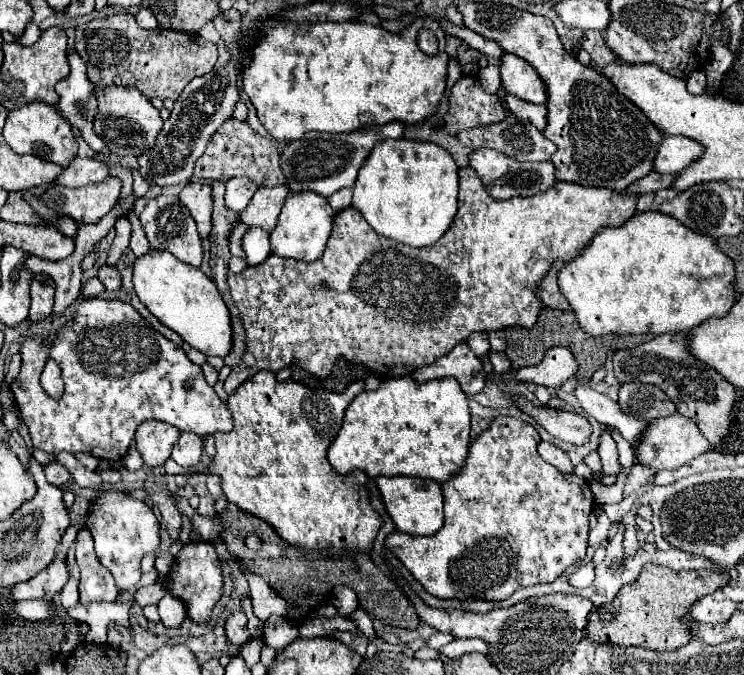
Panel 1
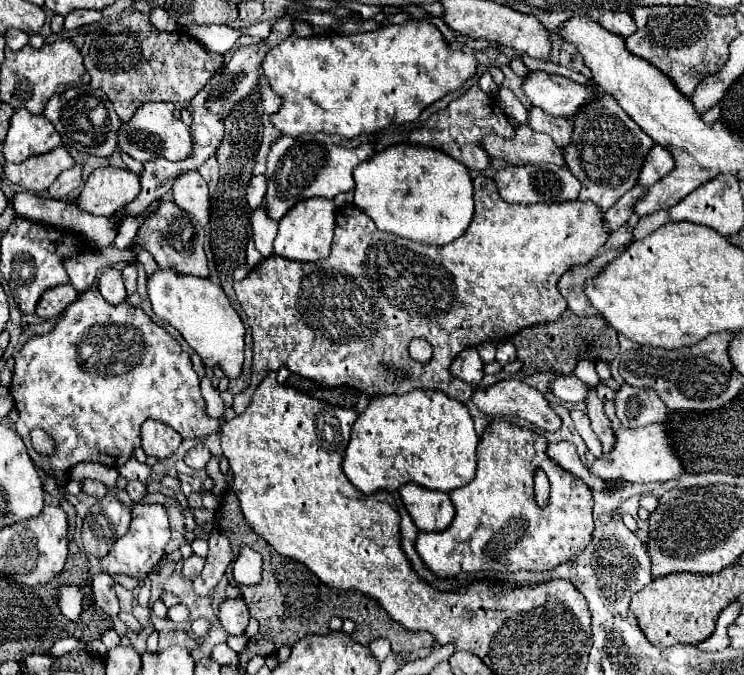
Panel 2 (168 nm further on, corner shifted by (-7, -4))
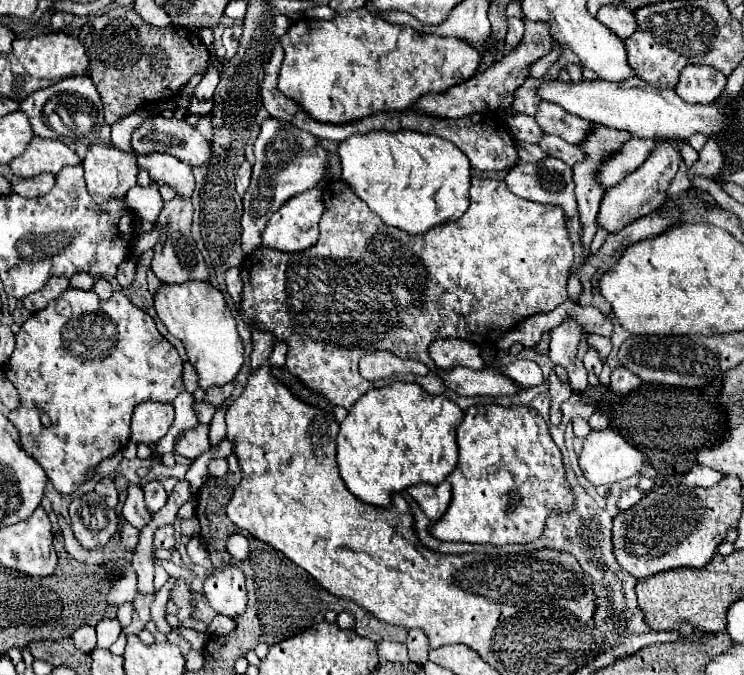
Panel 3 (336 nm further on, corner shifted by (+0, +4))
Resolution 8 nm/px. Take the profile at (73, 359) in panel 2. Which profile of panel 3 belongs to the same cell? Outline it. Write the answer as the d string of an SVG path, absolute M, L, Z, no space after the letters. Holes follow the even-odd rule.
M68 288L66 292L60 294L60 298L52 300L44 310L32 314L20 328L20 332L16 334L16 350L14 354L10 356L10 360L4 364L4 374L6 378L16 386L20 398L22 398L22 406L14 412L8 414L8 420L18 428L20 432L20 442L22 442L22 448L44 468L46 476L50 478L50 482L54 484L54 488L60 492L60 494L74 494L84 482L88 482L88 474L92 472L92 468L96 468L102 460L110 458L112 454L120 452L128 440L130 440L130 416L132 416L132 410L136 404L140 402L148 402L148 400L154 400L154 402L172 402L180 392L184 392L184 384L182 384L182 358L178 356L176 348L156 330L156 324L152 320L152 316L148 316L144 310L140 310L138 306L134 306L122 292L114 292L110 300L102 302L94 290L74 290L74 288ZM46 412L50 416L50 426L44 426L40 422L40 414Z

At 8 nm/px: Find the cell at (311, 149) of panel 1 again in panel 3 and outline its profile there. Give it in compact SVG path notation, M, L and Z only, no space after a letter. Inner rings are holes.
M266 118L262 122L262 130L254 144L256 162L252 166L252 182L242 198L244 214L240 220L242 226L242 250L250 254L262 244L262 232L270 216L292 196L304 192L306 188L314 188L320 180L328 182L328 152L318 146L316 138L286 120Z

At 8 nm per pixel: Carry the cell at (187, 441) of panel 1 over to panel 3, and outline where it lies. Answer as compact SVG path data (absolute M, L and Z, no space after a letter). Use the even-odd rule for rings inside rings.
M198 424L196 428L190 428L190 430L182 432L174 440L174 452L180 454L180 456L186 456L188 460L196 460L208 448L210 448L208 424Z

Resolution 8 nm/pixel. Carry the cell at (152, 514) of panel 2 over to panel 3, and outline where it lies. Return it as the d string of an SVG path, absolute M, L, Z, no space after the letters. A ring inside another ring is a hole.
M152 480L152 482L148 482L142 490L144 490L144 496L146 496L146 506L148 506L148 510L150 510L152 514L156 514L156 512L166 504L166 498L168 498L162 482L160 482L160 480Z

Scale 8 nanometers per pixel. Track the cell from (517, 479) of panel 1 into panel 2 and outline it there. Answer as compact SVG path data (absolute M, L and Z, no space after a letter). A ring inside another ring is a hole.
M495 420L491 422L481 440L479 440L479 446L477 446L477 474L475 478L459 488L459 490L453 490L449 496L451 496L451 502L455 502L455 518L451 522L451 526L443 532L421 532L415 540L415 550L417 554L421 556L423 564L439 578L457 578L459 574L467 574L467 572L475 572L475 570L491 570L491 572L519 572L519 570L539 570L539 572L549 572L549 570L555 570L559 564L567 562L567 560L575 560L591 542L591 536L593 536L593 518L591 518L591 512L593 512L593 494L589 490L589 486L585 486L581 480L577 480L573 474L565 472L563 468L559 468L557 464L553 464L547 454L545 454L545 448L547 448L547 440L545 436L537 434L537 432L531 432L527 428L519 428L511 422L503 422L503 420ZM535 468L543 468L549 482L551 482L551 498L549 498L549 504L545 508L539 508L533 500L533 476L535 476Z

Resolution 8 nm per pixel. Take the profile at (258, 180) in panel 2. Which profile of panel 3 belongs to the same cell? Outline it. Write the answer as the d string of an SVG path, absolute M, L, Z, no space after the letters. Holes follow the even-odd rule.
M244 160L242 164L240 164L240 168L238 168L238 174L236 174L236 192L240 194L240 196L244 196L244 192L246 192L246 188L248 188L248 184L250 184L250 164Z

